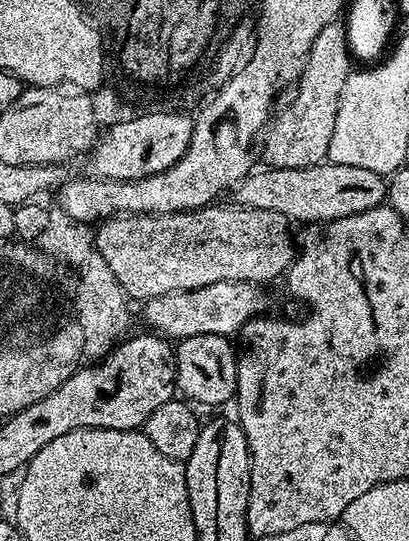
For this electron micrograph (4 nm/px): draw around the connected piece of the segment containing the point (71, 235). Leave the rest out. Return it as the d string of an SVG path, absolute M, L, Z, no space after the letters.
M59 205L49 207L46 228L36 238L34 248L43 253L63 255L64 262L70 266L81 265L80 278L76 283L80 286L80 292L73 300L73 306L77 308L80 325L83 325L87 343L86 358L91 361L103 359L113 347L116 346L118 338L129 323L129 298L125 294L119 281L116 280L107 261L103 261L102 255L94 247L92 238L86 233L88 231L82 224L73 221L72 218Z

